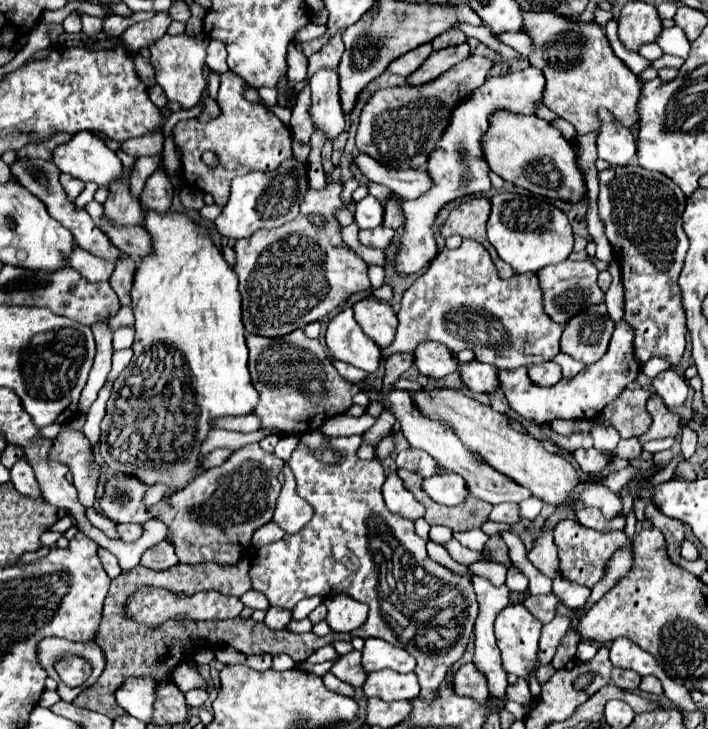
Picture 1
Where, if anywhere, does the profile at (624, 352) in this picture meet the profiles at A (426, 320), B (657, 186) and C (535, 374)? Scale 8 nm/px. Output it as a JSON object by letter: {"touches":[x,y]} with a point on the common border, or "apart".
{"A":{"touches":[513,369]},"B":{"touches":[632,342]},"C":{"touches":[538,384]}}

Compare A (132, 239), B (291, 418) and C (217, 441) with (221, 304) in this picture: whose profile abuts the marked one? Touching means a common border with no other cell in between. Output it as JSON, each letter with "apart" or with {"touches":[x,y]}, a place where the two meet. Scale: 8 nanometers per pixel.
{"A":{"touches":[152,245]},"B":{"touches":[250,374]},"C":{"touches":[206,439]}}

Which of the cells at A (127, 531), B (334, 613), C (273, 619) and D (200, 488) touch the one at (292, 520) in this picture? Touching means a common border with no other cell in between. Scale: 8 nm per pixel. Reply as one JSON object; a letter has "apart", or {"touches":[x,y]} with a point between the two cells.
{"A":"apart","B":"apart","C":"apart","D":{"touches":[275,503]}}

